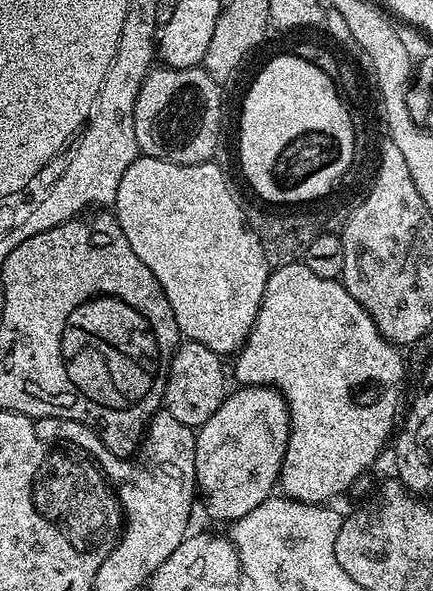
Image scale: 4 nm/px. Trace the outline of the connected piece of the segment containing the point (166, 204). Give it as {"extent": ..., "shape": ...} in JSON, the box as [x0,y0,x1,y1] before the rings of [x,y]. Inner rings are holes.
{"extent":[112,155,272,355],"shape":[[[139,155],[128,171],[124,171],[120,187],[116,187],[112,212],[118,216],[117,228],[122,230],[132,251],[136,251],[140,263],[156,275],[164,295],[168,295],[179,334],[185,340],[204,343],[213,353],[234,355],[256,323],[272,266],[265,259],[261,239],[251,222],[250,225],[246,222],[246,213],[226,182],[225,171],[214,164],[213,160],[208,160],[198,165],[181,165]]]}

